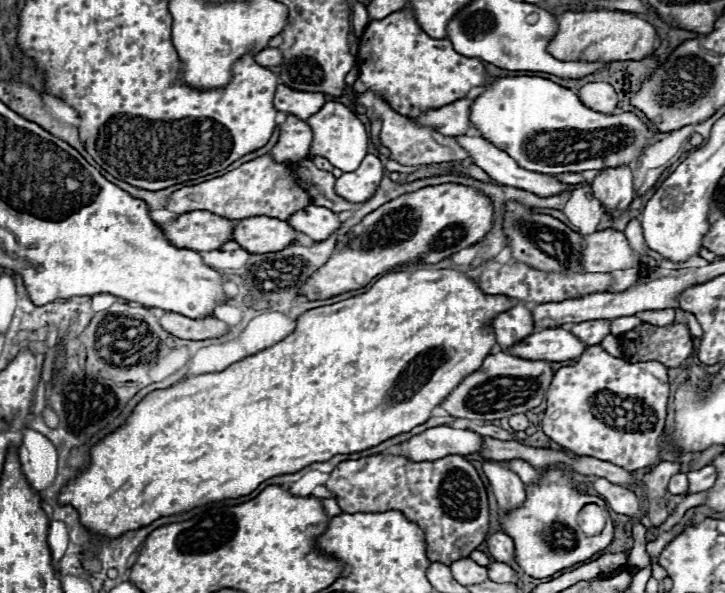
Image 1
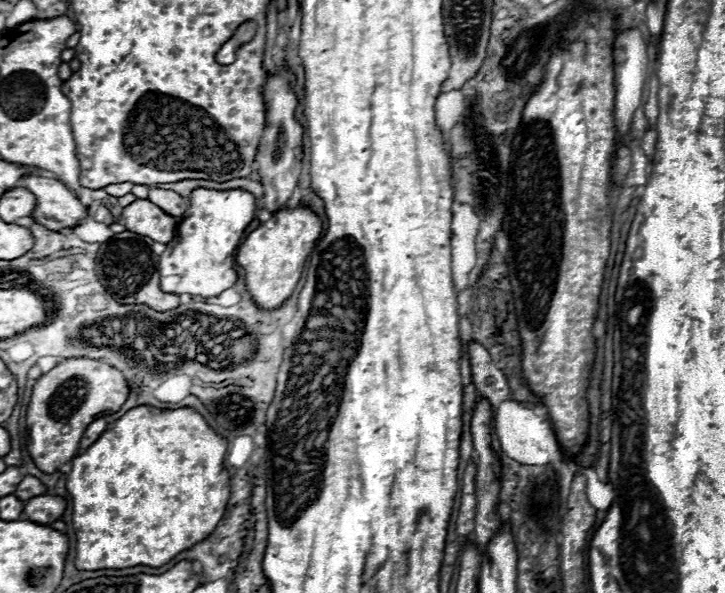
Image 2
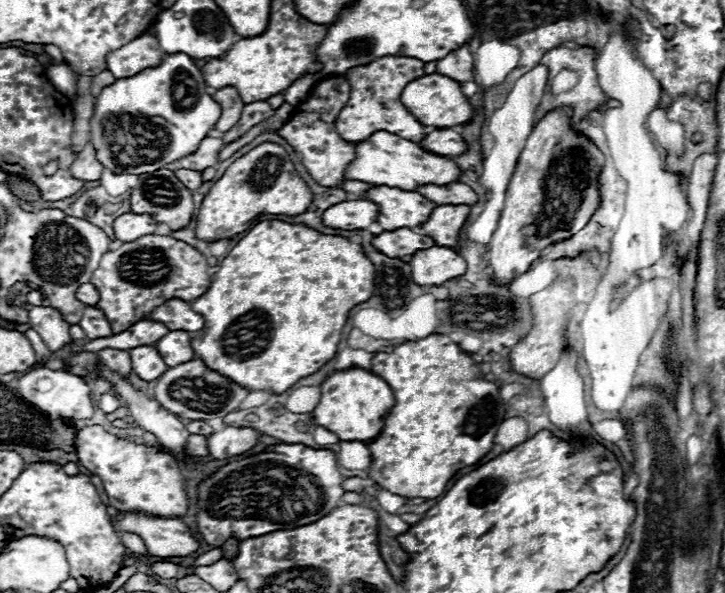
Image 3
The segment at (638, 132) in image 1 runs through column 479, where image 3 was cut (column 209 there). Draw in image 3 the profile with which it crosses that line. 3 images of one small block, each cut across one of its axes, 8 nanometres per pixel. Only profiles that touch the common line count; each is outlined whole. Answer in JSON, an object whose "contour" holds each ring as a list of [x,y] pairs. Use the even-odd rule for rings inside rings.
{"contour":[[[164,54],[162,62],[154,68],[146,68],[132,78],[120,78],[106,86],[94,104],[94,116],[90,118],[90,144],[96,150],[96,160],[114,174],[144,174],[164,168],[166,164],[194,152],[208,130],[214,128],[220,118],[220,106],[206,92],[206,82],[200,68],[190,56]]]}

